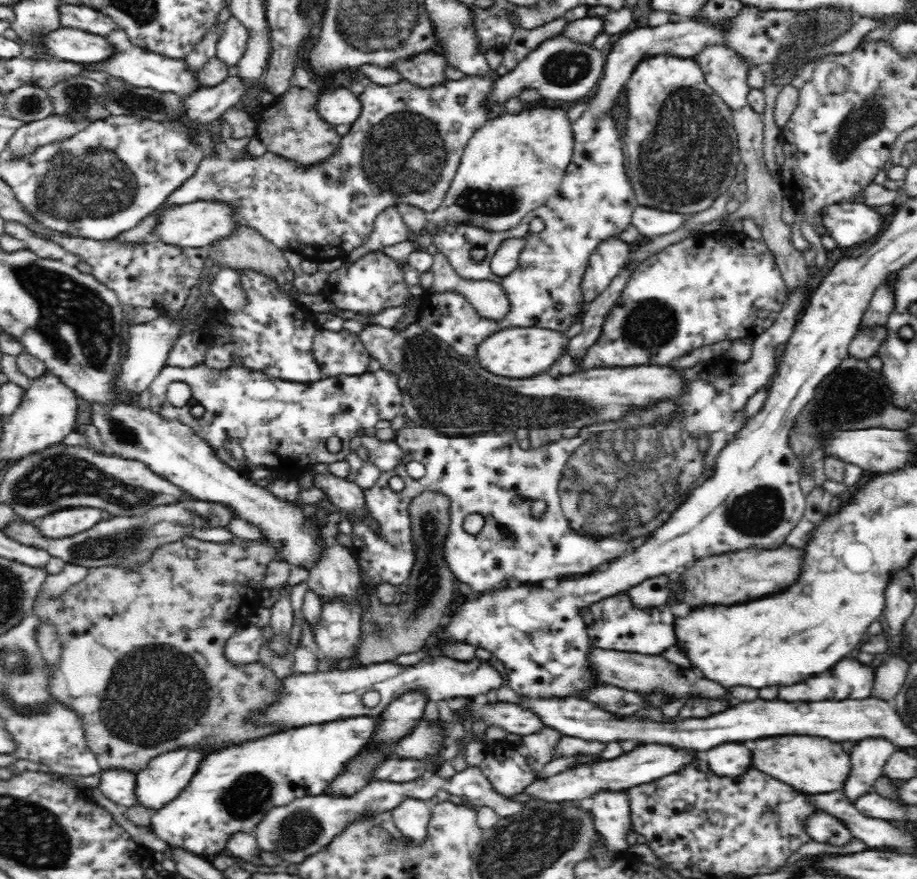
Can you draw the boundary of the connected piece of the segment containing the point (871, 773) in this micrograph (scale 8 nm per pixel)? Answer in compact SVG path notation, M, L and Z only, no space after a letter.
M878 738L858 741L849 755L850 770L840 790L848 803L854 805L862 795L874 791L876 780L885 775L883 768L895 750L895 746Z

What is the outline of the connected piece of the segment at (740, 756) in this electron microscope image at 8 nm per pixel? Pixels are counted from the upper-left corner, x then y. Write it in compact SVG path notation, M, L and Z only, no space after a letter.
M734 742L709 748L702 757L718 776L736 776L750 768L748 750Z

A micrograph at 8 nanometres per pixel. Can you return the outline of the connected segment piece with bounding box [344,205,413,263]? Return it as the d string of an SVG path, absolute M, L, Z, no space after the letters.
M393 205L383 210L376 218L374 232L370 234L368 244L364 244L358 250L352 250L350 254L344 256L344 262L353 262L358 260L370 250L382 250L386 246L394 246L400 242L406 242L407 239L413 238L411 230L404 222L400 211Z

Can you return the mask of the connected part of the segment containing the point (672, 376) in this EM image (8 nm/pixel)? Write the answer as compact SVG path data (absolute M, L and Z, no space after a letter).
M415 320L406 326L386 328L381 325L365 325L359 335L364 347L381 367L394 374L402 396L402 412L422 427L435 430L438 435L470 436L488 431L514 432L518 428L582 428L584 425L615 420L620 413L634 405L646 405L660 398L670 398L680 392L677 372L666 366L640 364L638 366L596 366L575 373L552 375L550 372L536 372L523 377L505 377L492 374L480 367L471 356L461 354L452 344L446 343L427 326Z

